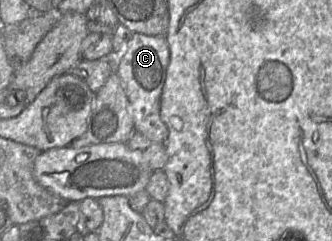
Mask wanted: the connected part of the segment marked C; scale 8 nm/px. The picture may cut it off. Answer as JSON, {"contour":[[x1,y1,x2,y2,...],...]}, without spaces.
{"contour":[[133,33,119,57,115,57,114,72,119,76,127,95,135,131,153,142,165,144,168,128,160,117,160,101,170,61,169,46,164,36]]}

